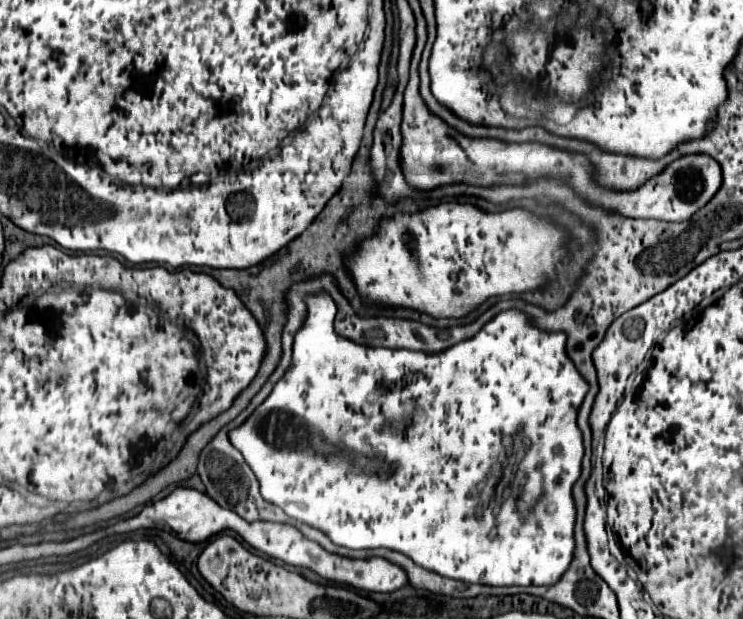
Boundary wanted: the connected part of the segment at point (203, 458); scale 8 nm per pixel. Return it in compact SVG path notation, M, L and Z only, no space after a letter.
M230 427L220 429L218 435L214 435L214 439L198 455L196 471L206 487L206 493L220 505L222 505L222 501L230 501L232 509L246 521L272 521L272 523L292 523L294 525L294 521L290 521L290 517L286 517L282 513L282 509L278 509L276 505L270 505L268 501L262 501L262 497L258 493L258 481L254 477L254 473L250 473L242 455L230 445L230 441L226 437L228 431L230 431Z

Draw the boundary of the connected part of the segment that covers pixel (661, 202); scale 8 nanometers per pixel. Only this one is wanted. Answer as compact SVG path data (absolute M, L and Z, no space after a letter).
M708 155L682 157L674 163L670 163L668 169L664 169L658 177L652 177L646 185L642 185L642 189L636 189L630 193L610 193L610 191L600 193L602 205L596 205L596 207L602 207L608 213L618 213L622 217L632 217L632 219L660 219L660 221L680 223L680 221L690 221L718 193L720 185L722 185L722 169L712 157L708 157Z

